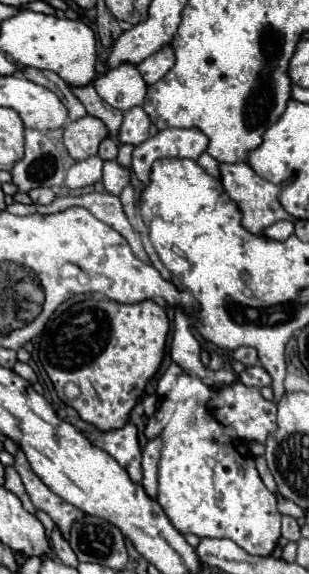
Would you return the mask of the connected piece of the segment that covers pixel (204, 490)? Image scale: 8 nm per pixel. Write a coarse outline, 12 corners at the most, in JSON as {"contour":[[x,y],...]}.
{"contour":[[257,387],[199,397],[165,439],[157,503],[181,533],[273,553],[281,513],[239,437],[267,437],[277,405]]}

